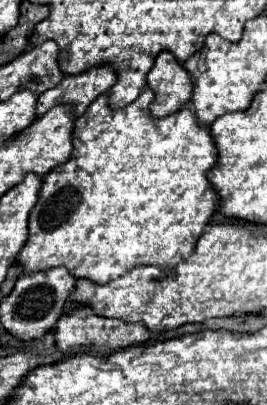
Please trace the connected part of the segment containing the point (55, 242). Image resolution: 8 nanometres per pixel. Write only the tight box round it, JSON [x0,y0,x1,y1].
[16,90,218,284]

